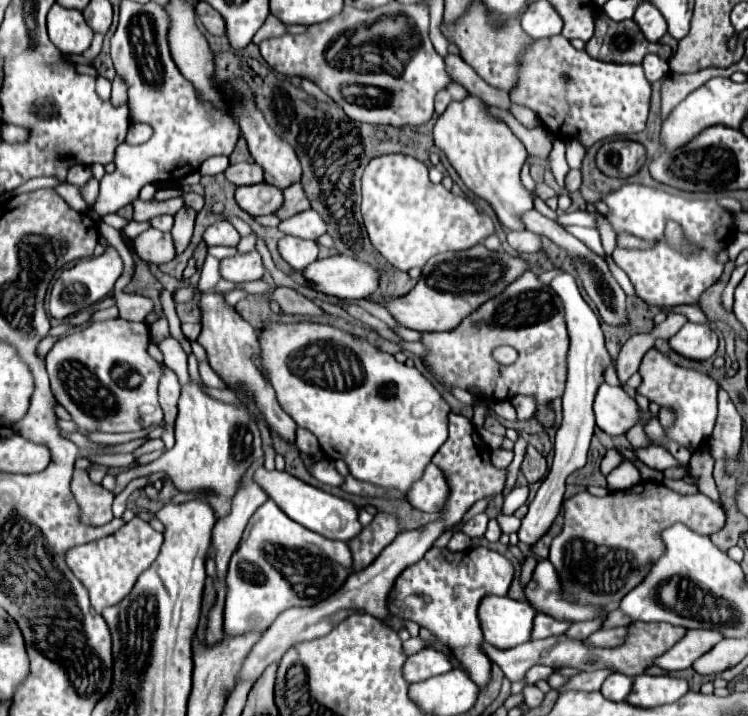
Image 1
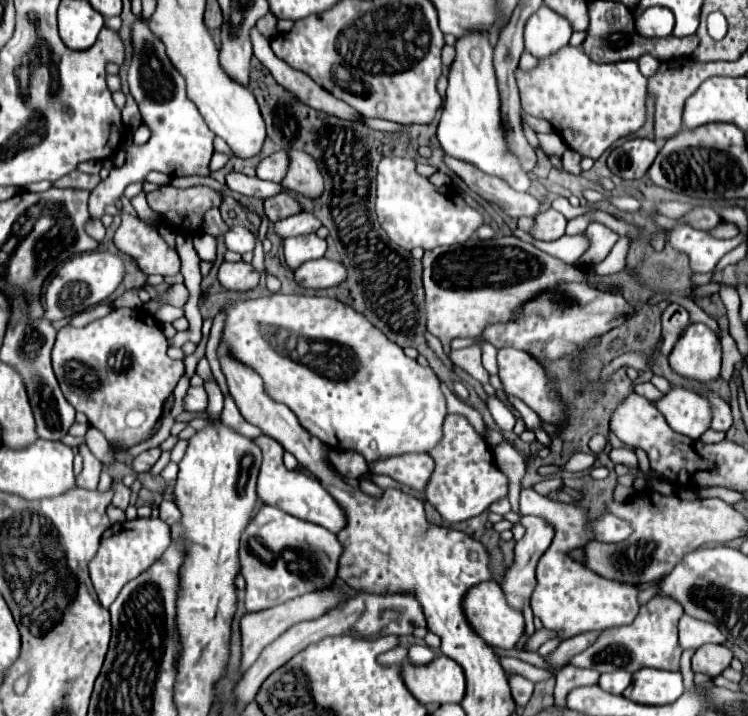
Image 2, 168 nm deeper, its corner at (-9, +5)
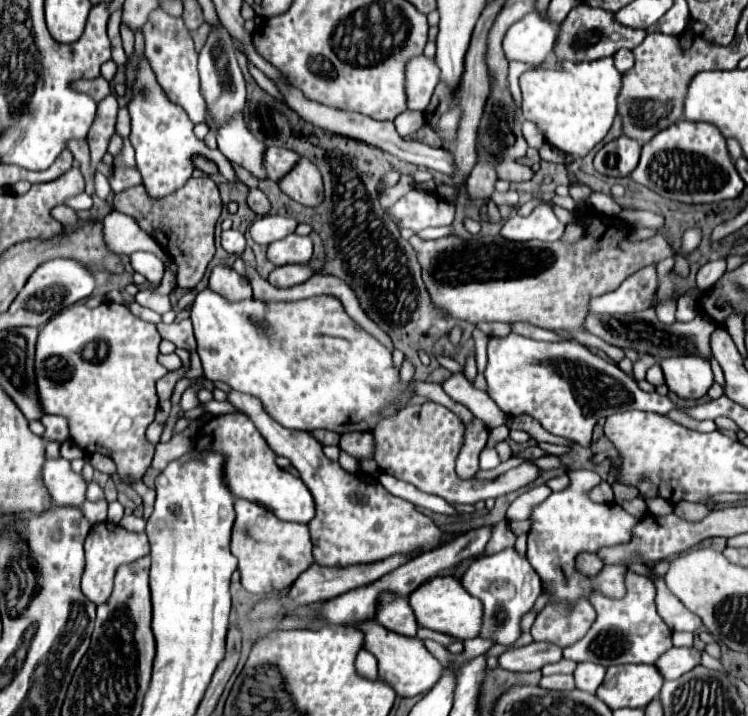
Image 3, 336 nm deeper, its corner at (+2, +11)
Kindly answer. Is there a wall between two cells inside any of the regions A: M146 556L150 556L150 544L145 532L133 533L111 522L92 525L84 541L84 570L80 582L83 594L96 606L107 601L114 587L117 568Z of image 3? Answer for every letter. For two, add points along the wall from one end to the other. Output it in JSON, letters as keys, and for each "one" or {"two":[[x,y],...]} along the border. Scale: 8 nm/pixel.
{"A":"one"}

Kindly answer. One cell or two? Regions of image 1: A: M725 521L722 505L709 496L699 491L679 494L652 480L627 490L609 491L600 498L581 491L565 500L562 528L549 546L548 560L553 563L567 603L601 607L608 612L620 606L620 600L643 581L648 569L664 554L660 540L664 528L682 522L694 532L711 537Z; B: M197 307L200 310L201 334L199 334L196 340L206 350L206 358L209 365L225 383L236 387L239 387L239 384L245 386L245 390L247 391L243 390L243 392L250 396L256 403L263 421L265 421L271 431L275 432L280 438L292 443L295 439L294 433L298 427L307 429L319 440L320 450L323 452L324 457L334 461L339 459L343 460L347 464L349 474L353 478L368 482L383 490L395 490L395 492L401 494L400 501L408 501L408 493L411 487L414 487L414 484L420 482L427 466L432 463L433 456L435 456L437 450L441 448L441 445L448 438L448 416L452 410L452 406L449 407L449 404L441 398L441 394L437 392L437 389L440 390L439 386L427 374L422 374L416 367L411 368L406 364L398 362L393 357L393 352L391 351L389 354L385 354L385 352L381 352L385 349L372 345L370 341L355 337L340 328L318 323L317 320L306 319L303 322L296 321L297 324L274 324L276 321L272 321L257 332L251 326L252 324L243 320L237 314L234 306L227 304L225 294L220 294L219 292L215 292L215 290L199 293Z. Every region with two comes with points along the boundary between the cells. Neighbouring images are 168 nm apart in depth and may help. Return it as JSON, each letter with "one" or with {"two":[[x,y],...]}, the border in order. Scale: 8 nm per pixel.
{"A":"one","B":{"two":[[259,332],[257,339],[261,353],[261,363],[266,369],[278,403],[298,426]]}}

